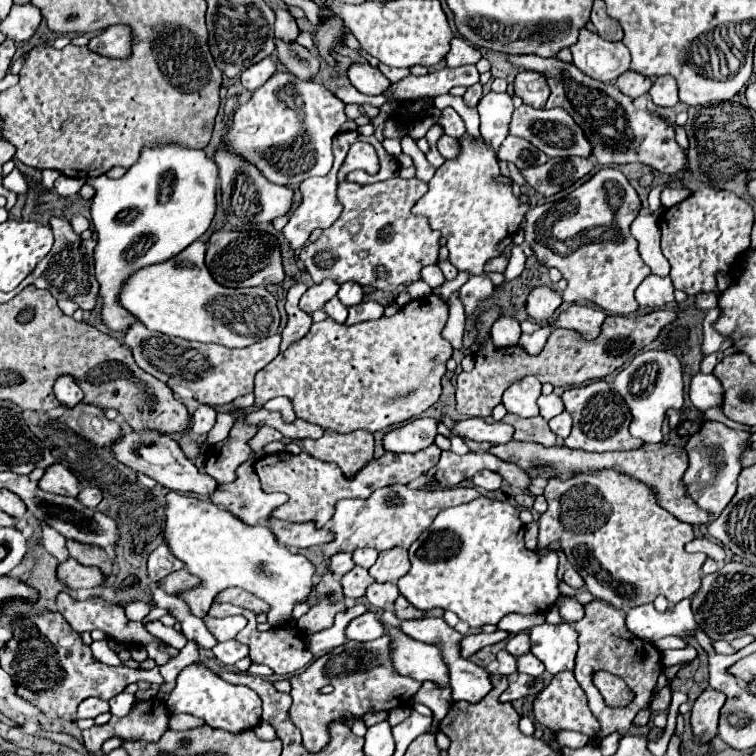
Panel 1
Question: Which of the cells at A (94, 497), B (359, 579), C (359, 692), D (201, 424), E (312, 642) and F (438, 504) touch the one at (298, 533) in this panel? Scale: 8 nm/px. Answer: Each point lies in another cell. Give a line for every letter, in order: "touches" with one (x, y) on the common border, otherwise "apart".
A: apart
B: apart
C: apart
D: apart
E: apart
F: touches (334, 536)

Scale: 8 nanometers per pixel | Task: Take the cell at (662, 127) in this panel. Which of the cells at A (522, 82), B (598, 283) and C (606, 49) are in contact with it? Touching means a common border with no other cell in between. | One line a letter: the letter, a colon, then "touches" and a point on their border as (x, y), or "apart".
A: touches (539, 73)
B: touches (607, 166)
C: touches (589, 75)

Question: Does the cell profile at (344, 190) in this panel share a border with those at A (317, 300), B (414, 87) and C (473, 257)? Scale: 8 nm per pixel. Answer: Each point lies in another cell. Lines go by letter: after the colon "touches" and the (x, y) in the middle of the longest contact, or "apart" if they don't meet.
A: touches (326, 279)
B: apart
C: touches (425, 216)

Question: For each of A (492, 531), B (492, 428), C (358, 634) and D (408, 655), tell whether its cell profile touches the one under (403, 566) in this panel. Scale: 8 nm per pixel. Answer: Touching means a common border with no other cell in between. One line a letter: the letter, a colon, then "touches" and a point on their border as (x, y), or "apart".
A: touches (409, 568)
B: apart
C: apart
D: apart

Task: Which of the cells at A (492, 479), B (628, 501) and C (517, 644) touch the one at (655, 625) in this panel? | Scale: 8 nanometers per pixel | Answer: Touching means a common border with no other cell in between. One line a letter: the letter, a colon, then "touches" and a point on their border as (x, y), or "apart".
A: apart
B: touches (655, 599)
C: apart

